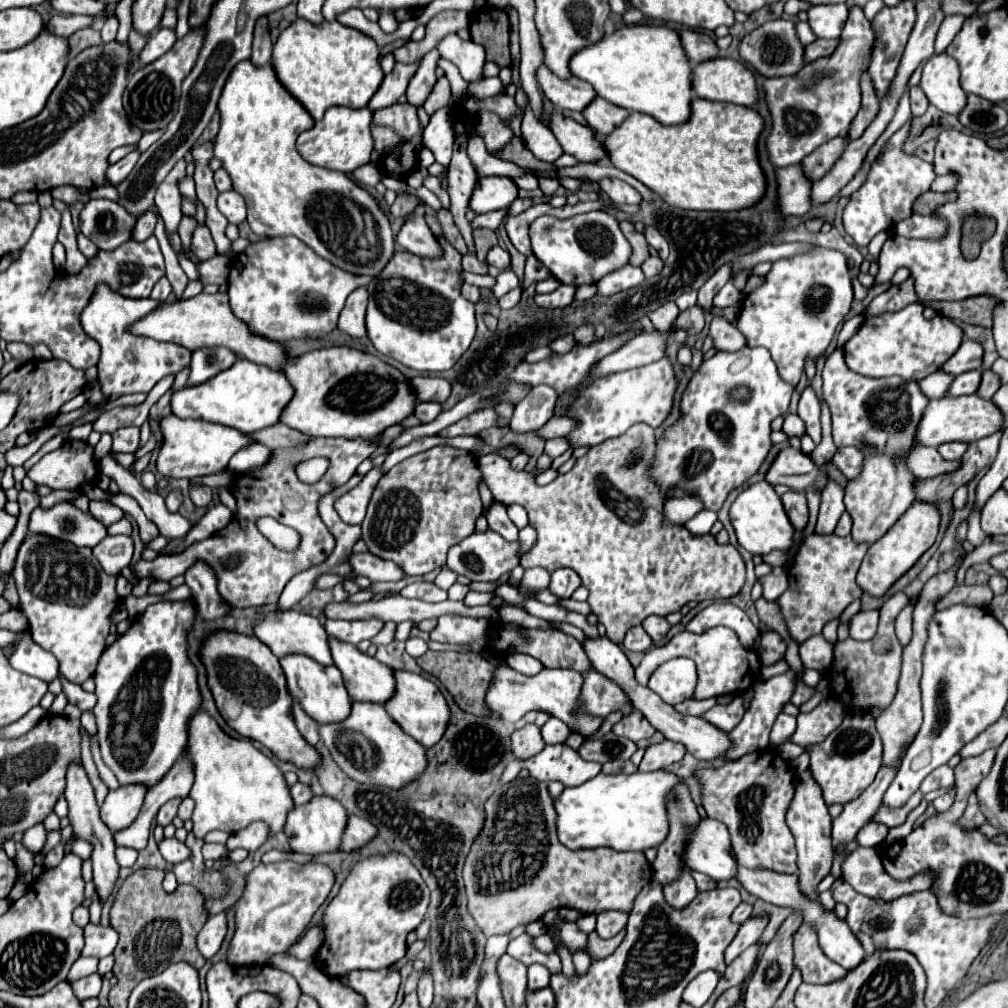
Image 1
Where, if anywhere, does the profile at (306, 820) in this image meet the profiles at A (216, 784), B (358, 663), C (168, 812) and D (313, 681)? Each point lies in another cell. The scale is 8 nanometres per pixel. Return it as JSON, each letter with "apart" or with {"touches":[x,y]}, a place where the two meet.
{"A":{"touches":[286,816]},"B":"apart","C":"apart","D":"apart"}

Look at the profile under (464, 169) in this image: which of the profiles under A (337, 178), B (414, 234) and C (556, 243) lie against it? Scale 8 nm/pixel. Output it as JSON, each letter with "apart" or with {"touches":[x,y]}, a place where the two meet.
{"A":"apart","B":"apart","C":"apart"}

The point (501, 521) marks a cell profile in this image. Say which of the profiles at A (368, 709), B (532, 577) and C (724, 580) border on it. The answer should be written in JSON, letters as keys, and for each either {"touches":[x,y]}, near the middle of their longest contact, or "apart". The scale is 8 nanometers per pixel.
{"A":"apart","B":"apart","C":{"touches":[501,502]}}

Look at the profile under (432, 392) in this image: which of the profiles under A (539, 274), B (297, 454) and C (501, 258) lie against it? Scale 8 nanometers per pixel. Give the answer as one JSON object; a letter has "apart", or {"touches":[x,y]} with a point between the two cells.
{"A":"apart","B":"apart","C":"apart"}

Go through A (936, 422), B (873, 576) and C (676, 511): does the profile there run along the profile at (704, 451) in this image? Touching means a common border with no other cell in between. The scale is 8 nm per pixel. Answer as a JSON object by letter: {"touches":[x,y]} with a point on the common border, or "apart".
{"A":"apart","B":"apart","C":{"touches":[692,493]}}

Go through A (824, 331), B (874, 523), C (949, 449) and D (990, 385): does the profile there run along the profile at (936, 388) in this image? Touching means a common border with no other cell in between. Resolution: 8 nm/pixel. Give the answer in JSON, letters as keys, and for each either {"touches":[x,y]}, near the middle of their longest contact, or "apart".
{"A":"apart","B":{"touches":[921,391]},"C":"apart","D":"apart"}

